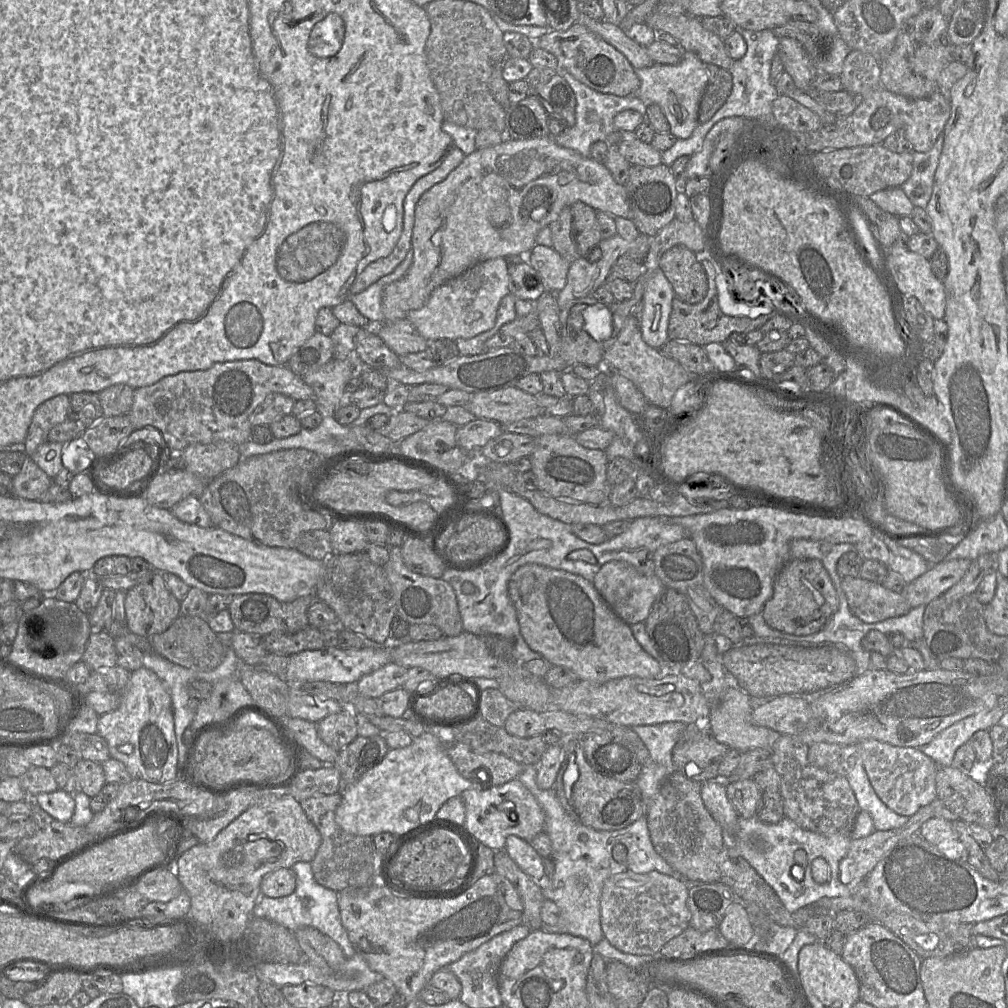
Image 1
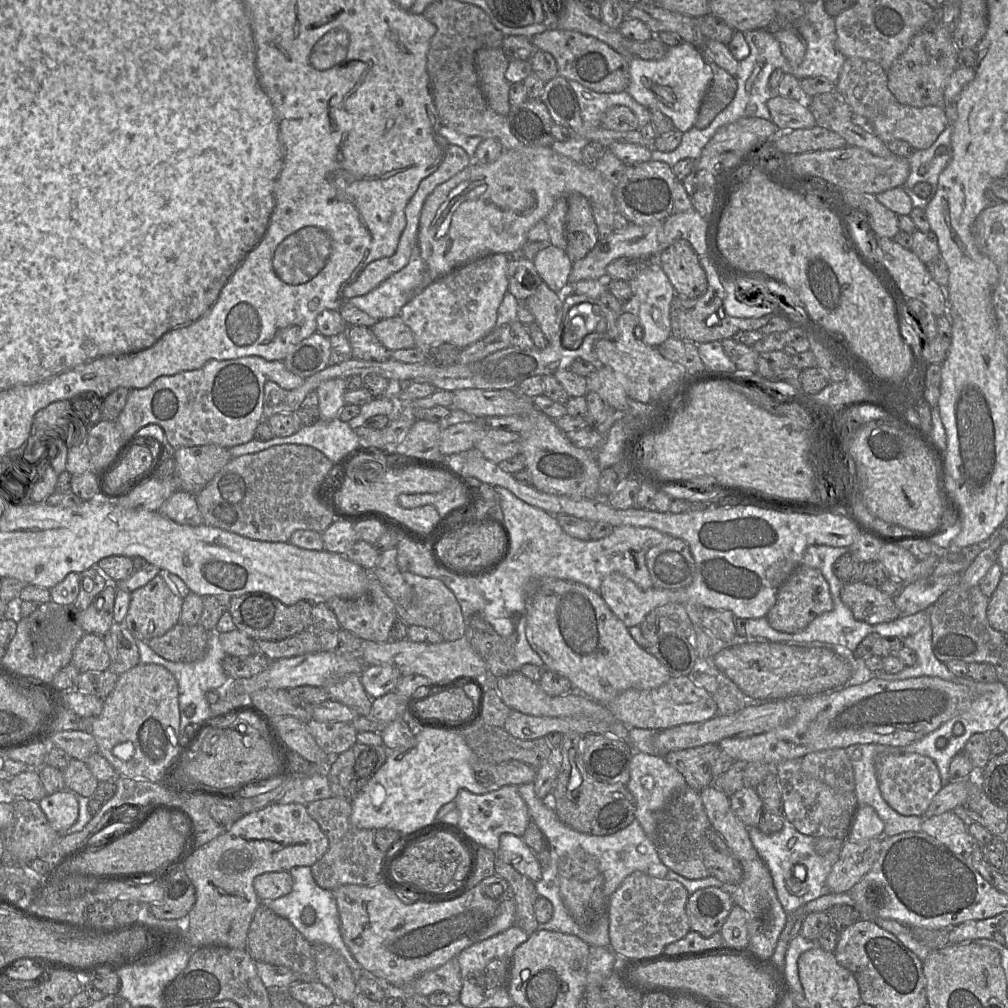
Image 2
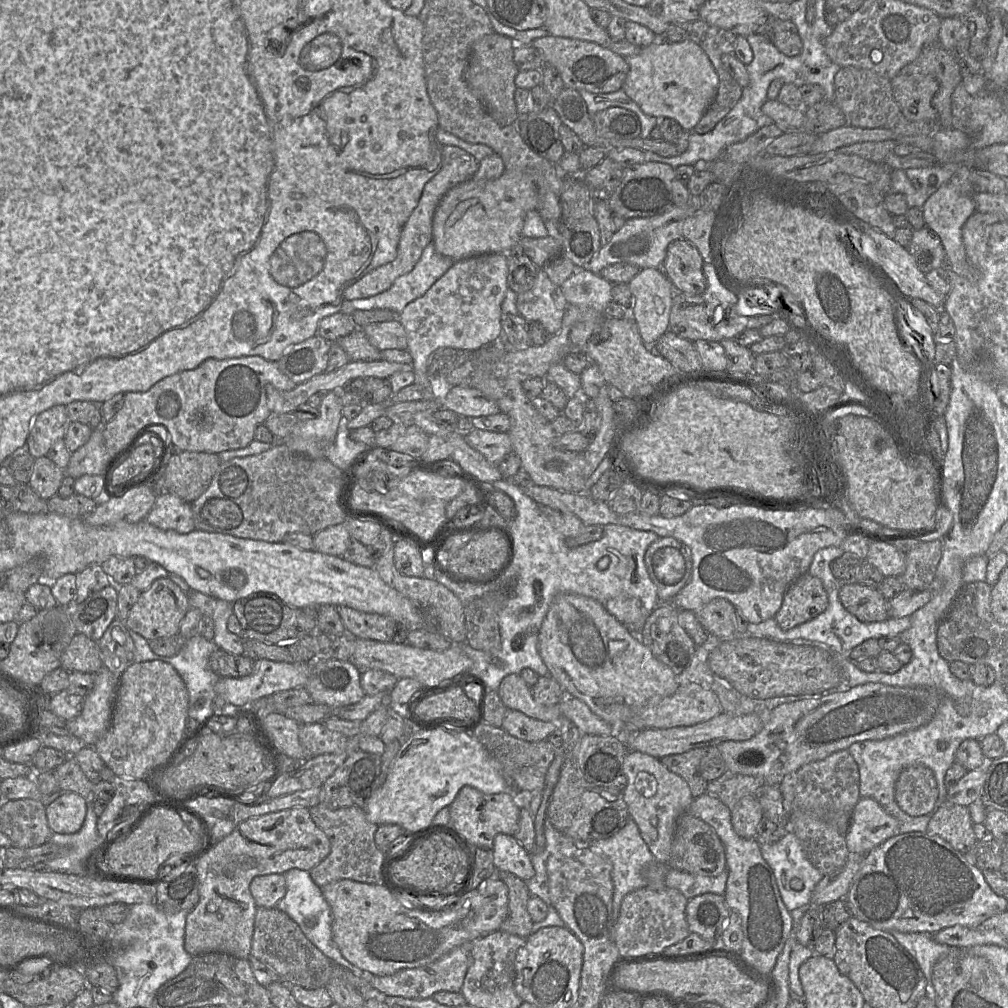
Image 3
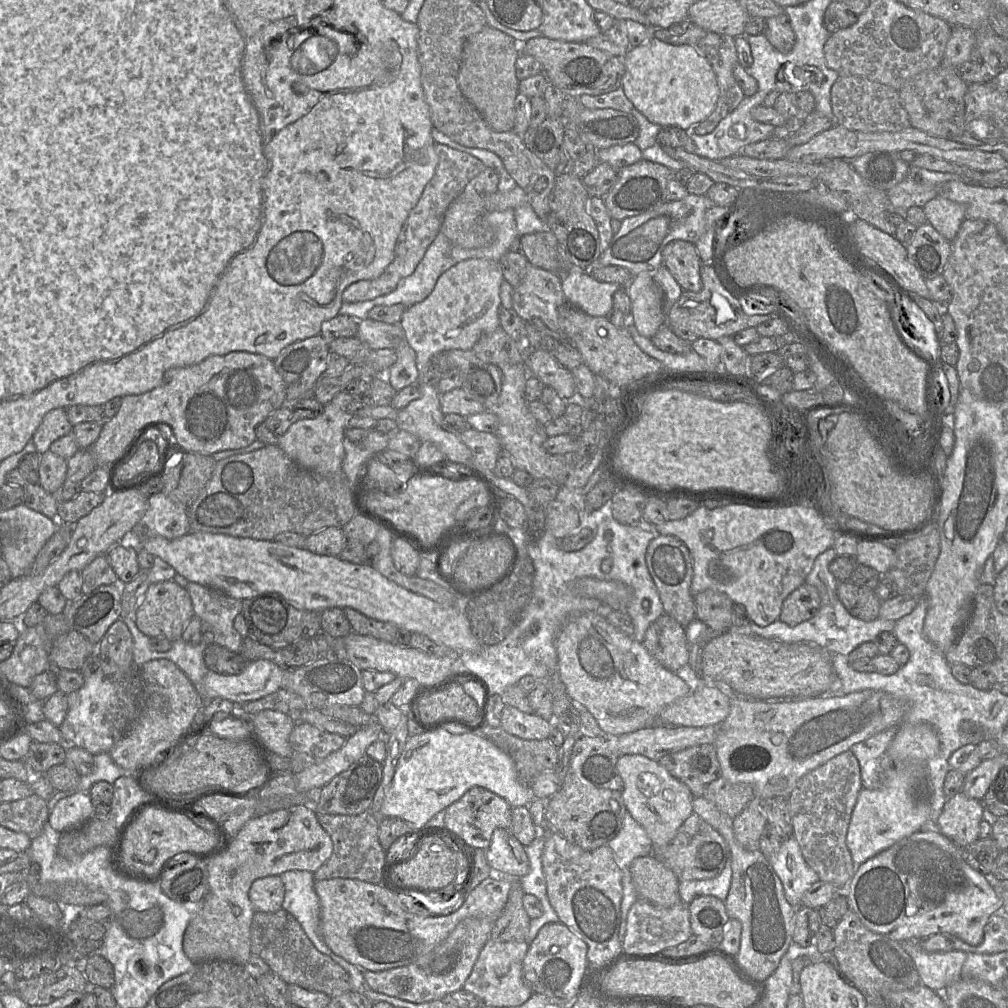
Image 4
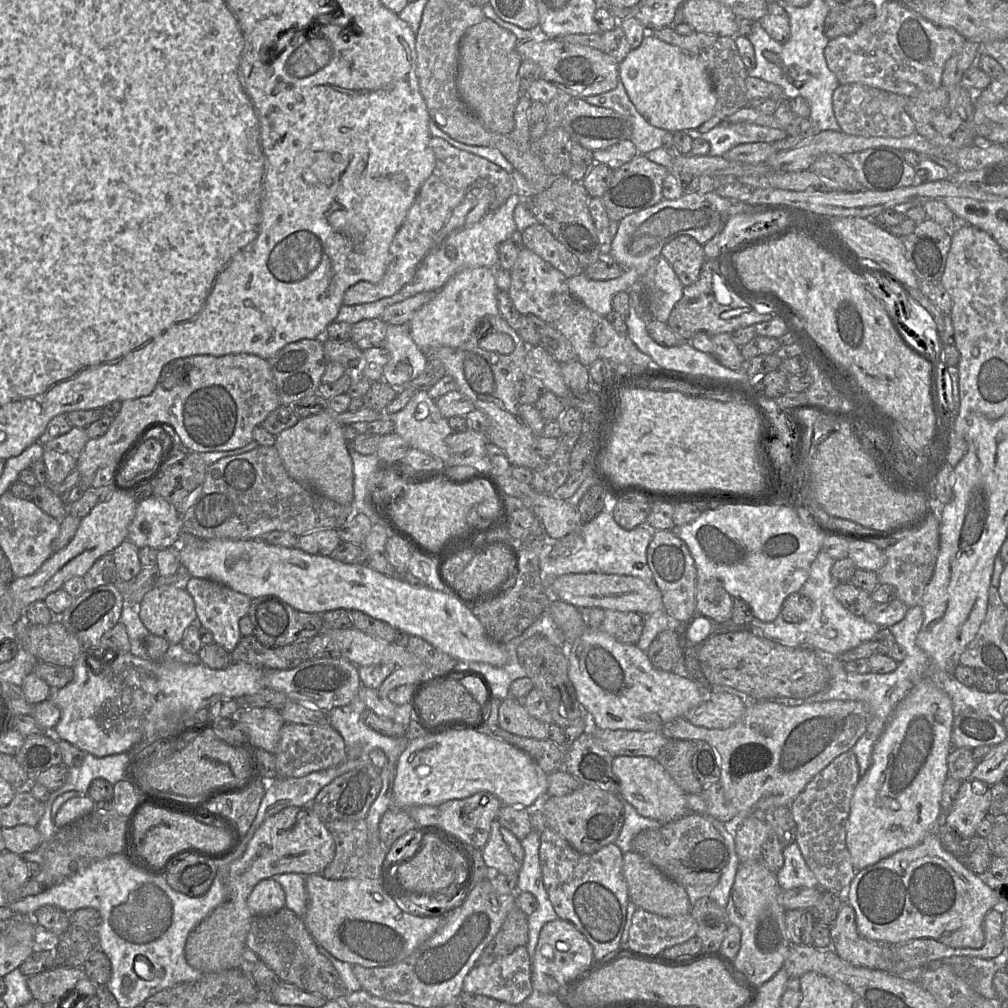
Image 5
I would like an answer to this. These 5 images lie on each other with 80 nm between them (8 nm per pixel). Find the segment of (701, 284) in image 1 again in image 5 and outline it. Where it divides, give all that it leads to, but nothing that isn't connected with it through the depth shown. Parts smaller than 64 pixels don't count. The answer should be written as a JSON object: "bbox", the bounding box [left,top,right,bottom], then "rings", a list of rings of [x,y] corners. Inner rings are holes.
{"bbox":[661,235,706,286],"rings":[[[679,235],[666,243],[661,254],[684,286],[689,286],[698,280],[706,260],[703,245],[688,235]]]}

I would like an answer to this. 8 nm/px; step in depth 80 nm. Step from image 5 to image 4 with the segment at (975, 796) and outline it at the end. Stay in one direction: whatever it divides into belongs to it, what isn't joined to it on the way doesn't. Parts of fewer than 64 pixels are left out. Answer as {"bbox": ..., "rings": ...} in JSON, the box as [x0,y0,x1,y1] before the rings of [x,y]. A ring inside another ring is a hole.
{"bbox":[937,791,984,846],"rings":[[[960,791],[945,802],[937,821],[938,831],[957,846],[967,846],[979,839],[984,809],[982,800],[969,798]]]}

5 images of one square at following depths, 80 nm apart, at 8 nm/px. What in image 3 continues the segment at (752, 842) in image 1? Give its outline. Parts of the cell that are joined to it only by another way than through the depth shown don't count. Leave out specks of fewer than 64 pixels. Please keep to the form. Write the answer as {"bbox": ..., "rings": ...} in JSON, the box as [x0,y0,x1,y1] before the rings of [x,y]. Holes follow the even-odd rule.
{"bbox":[760,830,824,912],"rings":[[[787,830],[784,836],[773,844],[760,846],[762,857],[773,870],[781,898],[786,908],[791,912],[804,905],[811,905],[811,894],[816,884],[824,874],[815,868],[806,858],[800,840]]]}

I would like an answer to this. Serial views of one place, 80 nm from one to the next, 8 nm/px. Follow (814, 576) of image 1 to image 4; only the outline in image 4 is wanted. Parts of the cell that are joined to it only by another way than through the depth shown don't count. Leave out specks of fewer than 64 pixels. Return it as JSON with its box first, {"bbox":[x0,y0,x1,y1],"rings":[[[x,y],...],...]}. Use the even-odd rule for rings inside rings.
{"bbox":[779,584,820,626],"rings":[[[801,584],[783,601],[779,620],[795,626],[812,618],[820,608],[820,596],[815,586]]]}

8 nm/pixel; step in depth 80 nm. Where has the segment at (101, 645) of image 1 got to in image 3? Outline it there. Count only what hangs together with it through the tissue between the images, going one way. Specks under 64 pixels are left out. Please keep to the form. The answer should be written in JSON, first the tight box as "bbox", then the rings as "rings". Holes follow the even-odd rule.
{"bbox":[60,633,103,673],"rings":[[[77,633],[63,651],[60,667],[68,672],[96,673],[103,667],[98,642]]]}

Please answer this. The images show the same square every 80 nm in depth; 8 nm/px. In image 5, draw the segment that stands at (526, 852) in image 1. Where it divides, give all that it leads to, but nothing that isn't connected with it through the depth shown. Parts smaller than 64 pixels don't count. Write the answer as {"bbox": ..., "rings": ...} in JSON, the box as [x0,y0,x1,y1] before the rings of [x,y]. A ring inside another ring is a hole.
{"bbox":[481,819,524,873],"rings":[[[497,819],[490,827],[489,839],[481,849],[485,864],[492,873],[518,873],[524,860],[524,849],[520,840]]]}

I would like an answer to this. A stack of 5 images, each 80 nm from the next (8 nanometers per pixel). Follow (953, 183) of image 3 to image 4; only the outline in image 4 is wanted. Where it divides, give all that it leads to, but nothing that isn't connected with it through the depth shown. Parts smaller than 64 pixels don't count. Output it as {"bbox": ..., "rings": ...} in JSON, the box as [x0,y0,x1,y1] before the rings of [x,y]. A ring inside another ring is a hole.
{"bbox":[923,195,965,242],"rings":[[[939,195],[928,201],[923,211],[927,222],[950,242],[965,220],[965,210],[962,205]]]}

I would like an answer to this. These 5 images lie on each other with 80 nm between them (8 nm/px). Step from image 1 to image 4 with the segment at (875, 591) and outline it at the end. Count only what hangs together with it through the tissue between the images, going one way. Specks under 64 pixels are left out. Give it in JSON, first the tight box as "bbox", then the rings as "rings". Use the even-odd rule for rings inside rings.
{"bbox":[837,581,881,621],"rings":[[[839,581],[837,595],[852,616],[863,621],[878,618],[881,601],[873,589],[856,585],[850,581]]]}

